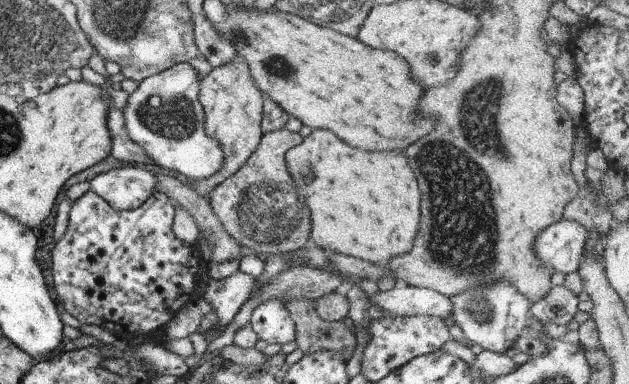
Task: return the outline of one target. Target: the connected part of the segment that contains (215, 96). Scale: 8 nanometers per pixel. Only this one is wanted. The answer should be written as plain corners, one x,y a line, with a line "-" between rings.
238,55
235,56
235,60
212,68
204,77
200,77
197,100
205,114
203,130
207,136
219,142
219,148
223,152
223,166
219,168
219,172
215,172
205,180
188,180
191,188
199,196
205,196
209,190
237,172
247,157
257,148
262,135
260,124
263,97
264,95
251,78
247,62

